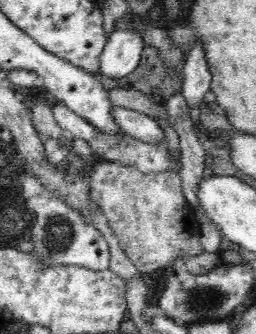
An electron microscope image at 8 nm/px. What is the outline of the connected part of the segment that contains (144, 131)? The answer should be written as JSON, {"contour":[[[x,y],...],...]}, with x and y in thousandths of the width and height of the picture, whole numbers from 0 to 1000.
{"contour":[[[438,317],[434,347],[441,365],[484,401],[566,419],[574,428],[617,428],[625,419],[648,419],[641,389],[578,341],[488,320]]]}

